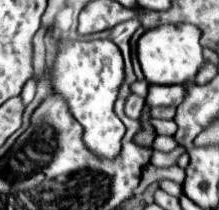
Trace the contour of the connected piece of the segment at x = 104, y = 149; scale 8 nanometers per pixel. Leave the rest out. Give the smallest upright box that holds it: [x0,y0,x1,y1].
[55,40,125,158]

